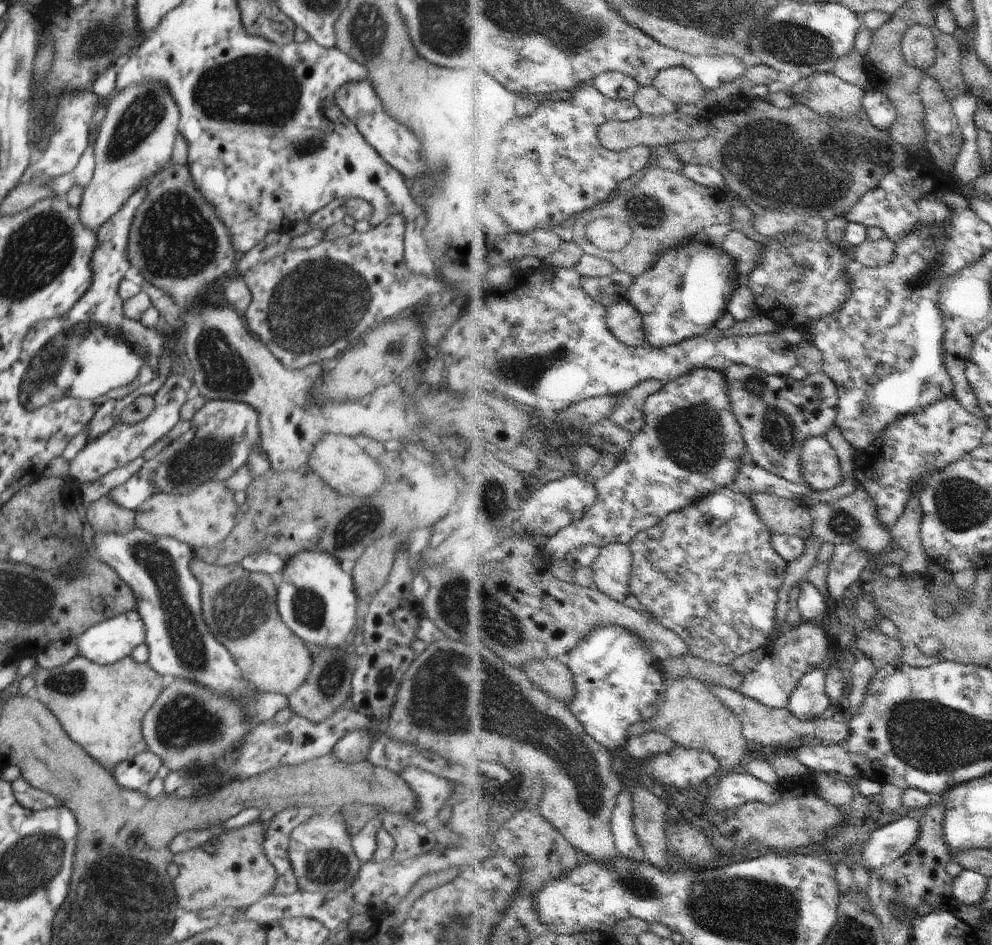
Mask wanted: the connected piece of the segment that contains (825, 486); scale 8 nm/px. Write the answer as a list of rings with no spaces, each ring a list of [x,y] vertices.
[[[828,436],[810,438],[804,446],[802,457],[804,476],[821,495],[846,482],[842,472],[841,456]]]

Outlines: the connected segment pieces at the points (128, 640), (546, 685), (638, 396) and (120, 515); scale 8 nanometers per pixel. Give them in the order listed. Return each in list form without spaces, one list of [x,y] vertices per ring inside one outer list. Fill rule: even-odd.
[[[135,610],[102,620],[98,625],[88,628],[83,634],[76,637],[78,656],[94,662],[94,664],[110,665],[132,655],[132,650],[144,643],[144,624]]]
[[[564,659],[527,661],[522,668],[533,682],[540,684],[546,692],[550,692],[558,700],[568,703],[570,707],[572,707],[574,698],[579,696],[576,676],[568,668]]]
[[[648,380],[642,382],[638,387],[630,390],[629,392],[622,393],[622,396],[618,398],[618,404],[616,404],[616,412],[614,412],[612,418],[616,424],[625,427],[628,432],[639,435],[646,430],[646,412],[644,412],[648,400],[655,394],[660,393],[666,386],[666,382],[662,380]]]
[[[108,494],[85,507],[88,523],[95,532],[128,532],[135,526],[134,511],[119,506]]]

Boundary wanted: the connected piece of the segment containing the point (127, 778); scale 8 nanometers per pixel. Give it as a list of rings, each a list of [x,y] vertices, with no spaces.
[[[150,750],[136,754],[130,760],[124,760],[111,772],[114,779],[122,788],[130,790],[146,790],[149,782],[157,776],[162,766],[161,759]]]

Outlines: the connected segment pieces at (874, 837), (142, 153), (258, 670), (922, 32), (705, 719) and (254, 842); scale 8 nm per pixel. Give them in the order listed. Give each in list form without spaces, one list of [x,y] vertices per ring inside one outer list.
[[[903,818],[871,835],[863,850],[863,864],[870,874],[906,856],[918,841],[920,824],[914,818]]]
[[[158,80],[126,86],[112,98],[93,146],[95,170],[92,180],[84,188],[79,205],[80,220],[88,230],[97,232],[138,188],[168,166],[179,124],[178,102]]]
[[[199,558],[190,568],[201,587],[201,610],[206,625],[210,633],[226,646],[242,676],[260,692],[288,697],[298,690],[310,674],[314,656],[280,619],[276,607],[276,579],[262,572],[248,572],[240,563],[218,566]]]
[[[917,25],[909,31],[905,39],[905,54],[911,66],[929,70],[937,54],[937,39],[930,28]]]
[[[682,676],[666,679],[667,700],[658,716],[648,722],[636,722],[628,728],[628,737],[659,731],[670,736],[678,745],[686,748],[706,749],[718,757],[724,771],[740,769],[740,762],[748,752],[748,738],[745,736],[742,720],[720,700],[714,688],[705,681]]]
[[[250,822],[221,838],[172,856],[180,871],[173,879],[178,908],[185,912],[214,907],[241,909],[273,893],[277,873],[264,854],[266,827],[265,822]]]

